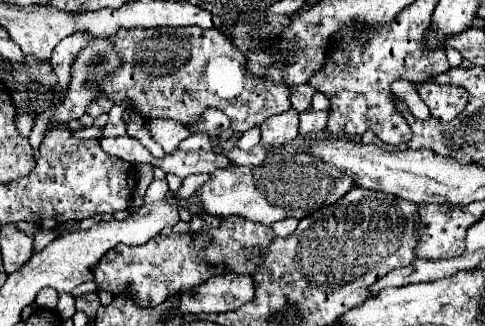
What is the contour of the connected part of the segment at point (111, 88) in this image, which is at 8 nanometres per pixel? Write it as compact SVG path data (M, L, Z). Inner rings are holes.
M157 27L157 29L135 29L135 31L119 31L115 39L115 47L119 47L119 53L123 55L123 67L115 71L107 83L103 83L101 95L111 95L115 103L127 99L131 101L131 107L135 107L139 113L143 113L145 119L155 119L155 117L169 117L175 119L183 125L197 123L201 115L213 107L223 111L231 119L229 127L229 137L235 131L247 131L253 125L261 125L267 117L279 115L283 111L289 111L291 103L291 91L289 87L279 87L273 83L267 83L267 79L251 79L245 69L245 57L241 51L235 49L233 41L221 33L219 29L205 29L205 35L173 35L175 29L167 27Z

